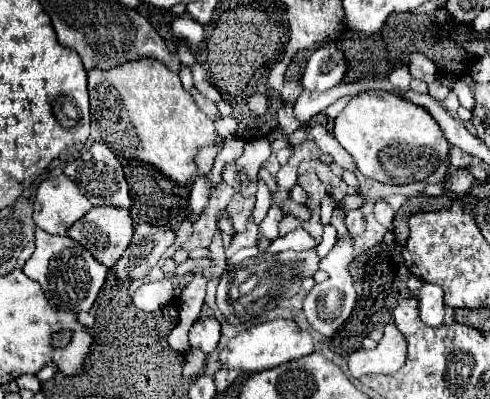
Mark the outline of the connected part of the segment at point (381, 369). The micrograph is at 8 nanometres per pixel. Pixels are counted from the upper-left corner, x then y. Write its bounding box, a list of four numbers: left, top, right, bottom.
[348,324,407,378]

